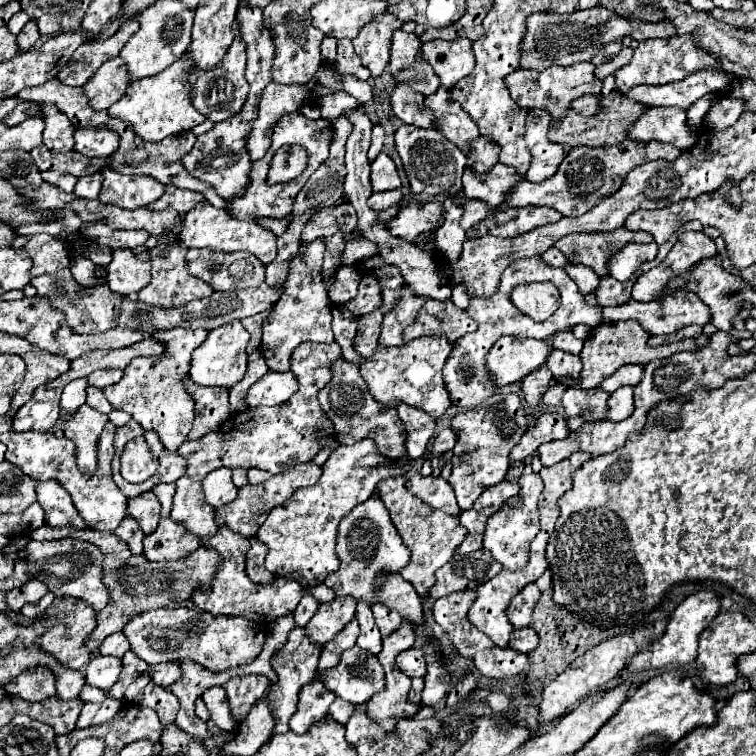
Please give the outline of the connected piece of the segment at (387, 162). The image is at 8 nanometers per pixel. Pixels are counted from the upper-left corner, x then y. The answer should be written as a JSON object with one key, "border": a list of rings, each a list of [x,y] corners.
{"border":[[[384,152],[378,154],[378,158],[372,162],[370,180],[372,180],[372,190],[374,192],[376,190],[400,188],[400,178],[398,178],[398,172],[396,172],[396,166]]]}

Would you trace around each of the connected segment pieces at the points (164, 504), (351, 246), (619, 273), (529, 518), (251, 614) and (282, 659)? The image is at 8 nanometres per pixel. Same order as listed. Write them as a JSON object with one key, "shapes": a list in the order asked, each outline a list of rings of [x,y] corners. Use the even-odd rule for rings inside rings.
{"shapes":[[[[158,484],[156,487],[154,487],[153,492],[161,503],[160,517],[168,517],[172,509],[175,484]]],[[[358,234],[358,238],[352,238],[346,242],[346,248],[342,252],[342,264],[354,266],[362,258],[372,258],[374,254],[378,254],[378,246],[374,246],[374,242]]],[[[628,242],[620,250],[616,250],[610,256],[610,262],[606,262],[608,274],[620,282],[628,280],[634,270],[648,260],[654,260],[658,252],[658,244],[638,244],[638,242]]],[[[526,462],[526,468],[520,476],[520,498],[524,500],[524,506],[518,510],[510,510],[504,508],[500,512],[496,512],[494,516],[488,518],[486,522],[486,530],[484,530],[484,548],[494,556],[496,562],[500,562],[506,570],[522,570],[522,566],[526,566],[528,562],[528,554],[530,554],[530,542],[534,540],[534,536],[540,530],[540,522],[538,522],[538,496],[542,492],[542,478],[540,474],[532,472],[532,468]]],[[[220,526],[218,532],[216,532],[216,536],[204,540],[204,546],[218,550],[222,554],[222,558],[224,558],[222,568],[214,574],[210,596],[198,594],[198,592],[192,596],[192,602],[200,610],[204,610],[204,612],[208,612],[212,616],[234,614],[234,616],[244,616],[244,618],[250,618],[250,620],[254,620],[258,624],[266,624],[268,626],[276,618],[286,616],[286,614],[292,614],[304,594],[314,596],[318,602],[326,602],[326,586],[324,584],[318,584],[318,586],[302,586],[302,582],[298,582],[298,576],[296,574],[290,574],[290,578],[276,574],[274,576],[274,582],[270,582],[266,586],[252,582],[246,576],[246,572],[244,572],[244,556],[250,550],[250,540],[246,536],[242,536],[242,534],[232,532],[226,526]]],[[[294,628],[288,634],[288,642],[274,654],[274,658],[270,658],[272,670],[278,674],[276,684],[266,694],[266,700],[268,700],[270,710],[272,710],[272,716],[276,720],[276,726],[272,728],[272,736],[274,734],[286,734],[290,730],[288,728],[288,720],[296,712],[298,692],[302,690],[302,686],[306,686],[306,684],[310,684],[314,680],[316,666],[318,666],[318,656],[320,656],[320,648],[318,646],[310,646],[310,642],[304,636],[304,628]]]]}

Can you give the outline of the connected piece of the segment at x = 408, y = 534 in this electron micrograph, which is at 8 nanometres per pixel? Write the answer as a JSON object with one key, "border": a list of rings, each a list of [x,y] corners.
{"border":[[[404,476],[380,480],[376,492],[380,494],[384,506],[388,508],[390,520],[396,526],[400,538],[404,540],[406,548],[412,552],[412,558],[408,566],[400,570],[400,576],[408,580],[420,596],[426,596],[428,588],[434,584],[434,572],[438,570],[438,566],[444,566],[452,558],[456,546],[464,540],[466,530],[460,526],[458,516],[450,516],[446,512],[440,512],[432,506],[418,502],[418,498],[414,498],[414,494],[406,490],[404,482],[406,482]]]}

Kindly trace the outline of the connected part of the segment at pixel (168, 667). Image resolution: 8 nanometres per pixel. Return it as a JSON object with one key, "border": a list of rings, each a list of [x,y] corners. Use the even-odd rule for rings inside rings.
{"border":[[[162,662],[162,664],[150,666],[148,674],[154,680],[154,684],[170,686],[172,682],[176,682],[180,678],[180,668],[178,668],[176,662]]]}

